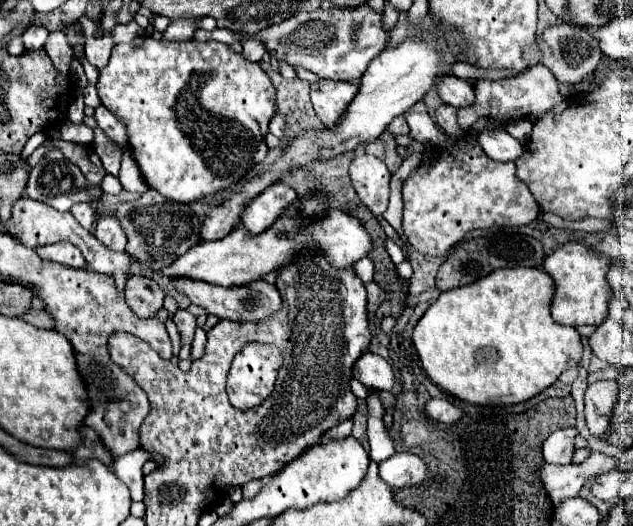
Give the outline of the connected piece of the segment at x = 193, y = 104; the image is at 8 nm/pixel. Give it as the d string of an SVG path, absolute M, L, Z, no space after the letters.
M136 37L132 43L114 47L110 63L100 69L96 89L102 105L126 121L128 143L146 183L166 199L192 203L228 189L250 167L264 161L269 151L266 135L268 123L276 113L276 89L258 63L246 61L224 43Z

